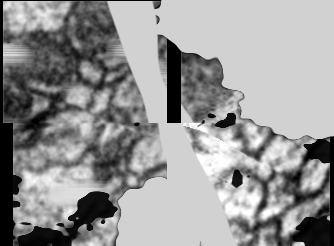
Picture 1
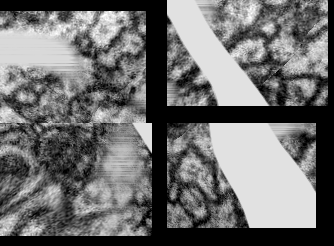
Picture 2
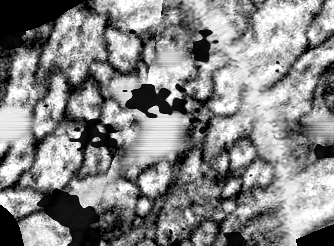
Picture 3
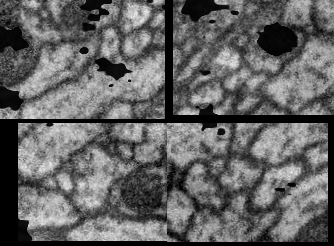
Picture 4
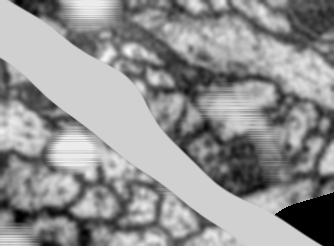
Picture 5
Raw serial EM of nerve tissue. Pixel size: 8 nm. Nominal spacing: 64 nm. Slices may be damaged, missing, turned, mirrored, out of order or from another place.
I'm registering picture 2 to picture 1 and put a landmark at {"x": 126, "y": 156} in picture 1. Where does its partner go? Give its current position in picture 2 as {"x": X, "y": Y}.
{"x": 92, "y": 22}

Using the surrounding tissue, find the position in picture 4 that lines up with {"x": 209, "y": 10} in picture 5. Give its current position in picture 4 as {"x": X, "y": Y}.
{"x": 130, "y": 42}

